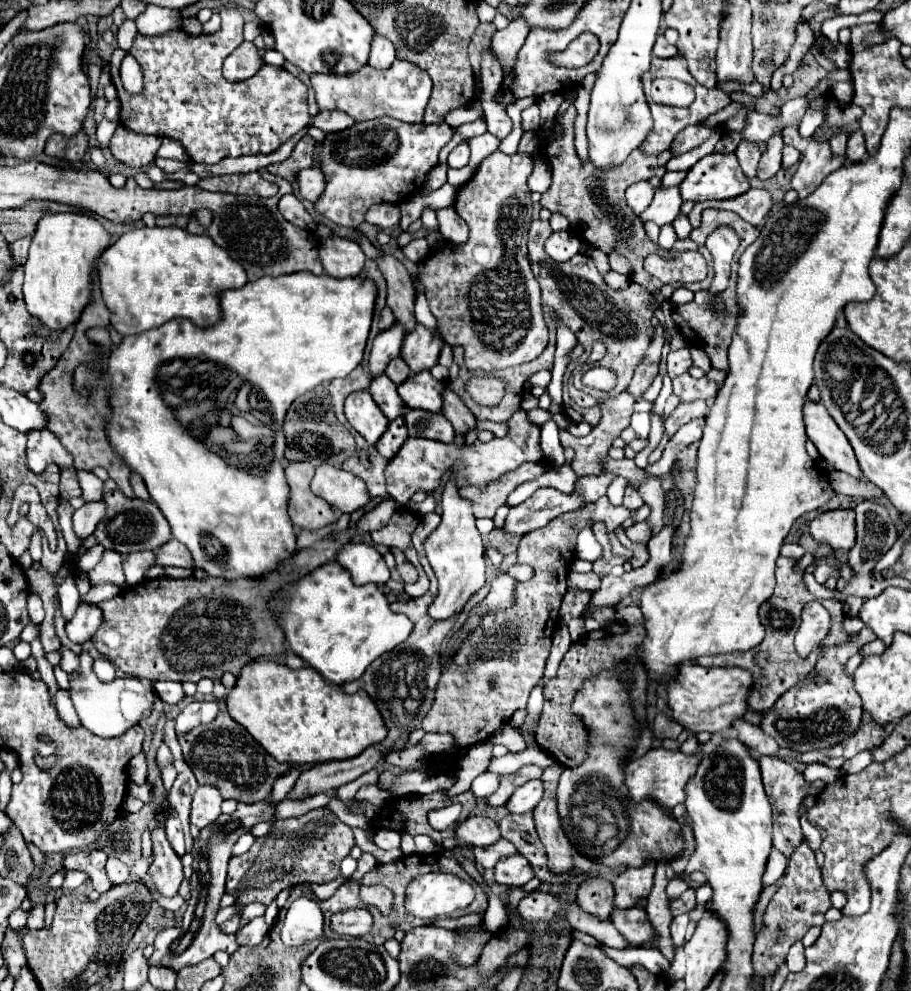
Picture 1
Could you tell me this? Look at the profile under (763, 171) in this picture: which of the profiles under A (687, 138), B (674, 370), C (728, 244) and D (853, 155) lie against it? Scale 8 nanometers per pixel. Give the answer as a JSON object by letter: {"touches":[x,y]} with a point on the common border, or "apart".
{"A":"apart","B":"apart","C":"apart","D":"apart"}

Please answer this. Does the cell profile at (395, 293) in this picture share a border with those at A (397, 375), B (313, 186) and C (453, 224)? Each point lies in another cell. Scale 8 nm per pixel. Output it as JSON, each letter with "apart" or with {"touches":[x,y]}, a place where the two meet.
{"A":"apart","B":"apart","C":"apart"}

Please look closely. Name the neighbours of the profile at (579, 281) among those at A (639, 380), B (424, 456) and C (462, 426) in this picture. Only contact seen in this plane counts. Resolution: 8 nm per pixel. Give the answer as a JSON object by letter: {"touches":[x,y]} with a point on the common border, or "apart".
{"A":{"touches":[642,358]},"B":{"touches":[512,414]},"C":{"touches":[470,411]}}

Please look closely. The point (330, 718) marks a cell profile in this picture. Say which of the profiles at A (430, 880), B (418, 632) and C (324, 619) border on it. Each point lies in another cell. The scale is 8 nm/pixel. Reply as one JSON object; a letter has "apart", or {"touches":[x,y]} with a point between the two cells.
{"A":"apart","B":{"touches":[374,703]},"C":{"touches":[322,676]}}

